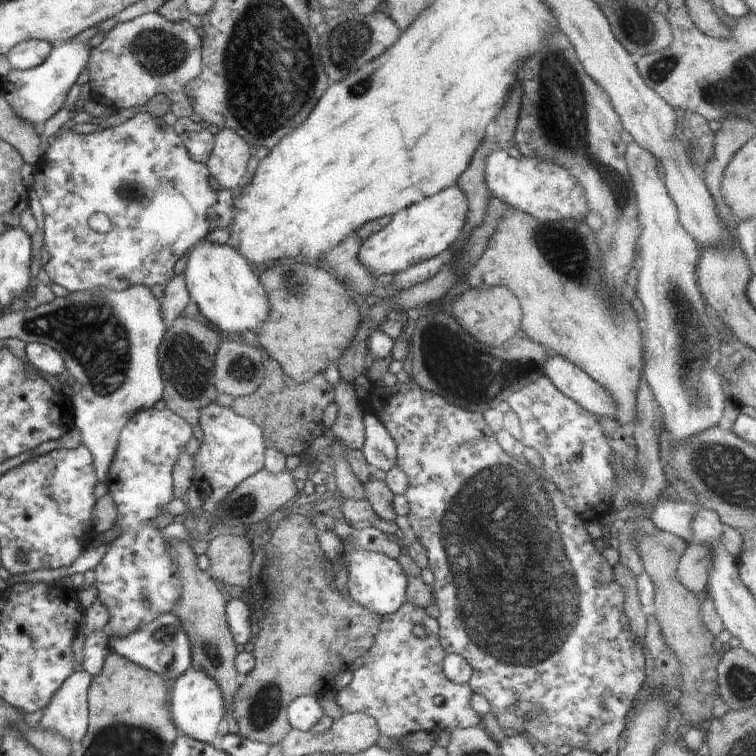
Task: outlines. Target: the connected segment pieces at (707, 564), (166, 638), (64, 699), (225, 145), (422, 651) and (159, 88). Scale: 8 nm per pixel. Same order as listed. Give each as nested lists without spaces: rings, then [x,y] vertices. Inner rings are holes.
[[[688,544],[684,556],[678,562],[678,580],[694,593],[699,593],[708,586],[712,572],[712,554],[704,544]]]
[[[172,613],[162,614],[156,620],[149,622],[149,624],[142,624],[138,630],[125,633],[124,636],[110,633],[108,640],[110,640],[108,642],[110,653],[128,658],[138,666],[143,666],[160,674],[160,676],[164,676],[164,679],[169,682],[173,682],[191,667],[192,651],[188,636],[182,628],[182,622]]]
[[[84,671],[70,674],[58,692],[54,692],[39,722],[40,726],[62,734],[62,738],[68,740],[68,744],[74,748],[88,732],[87,692],[91,680],[92,677]]]
[[[220,129],[205,165],[218,184],[232,190],[246,174],[246,164],[252,153],[253,149],[234,130]]]
[[[406,602],[402,604],[402,606],[400,606],[396,612],[393,612],[392,614],[386,614],[382,617],[382,620],[380,620],[380,626],[378,626],[376,638],[374,640],[374,646],[372,646],[372,648],[370,648],[370,650],[368,650],[367,654],[365,655],[364,664],[362,664],[358,670],[353,671],[350,684],[348,684],[347,687],[342,691],[338,692],[338,695],[335,696],[332,706],[338,710],[339,714],[364,711],[364,714],[368,714],[368,716],[372,716],[372,718],[374,718],[379,728],[380,735],[394,739],[400,739],[408,734],[418,732],[418,730],[426,730],[428,733],[439,734],[442,729],[447,728],[450,730],[450,728],[463,729],[481,726],[482,717],[470,706],[470,696],[472,696],[473,692],[470,690],[468,683],[456,684],[456,682],[448,680],[448,677],[446,674],[444,674],[443,660],[445,653],[446,652],[444,648],[442,648],[442,644],[440,644],[439,640],[439,623],[437,622],[437,619],[430,617],[423,607],[414,606],[414,604]],[[416,624],[426,625],[428,634],[425,637],[420,638],[414,634],[413,629]]]
[[[157,11],[141,14],[129,21],[117,22],[116,26],[106,33],[102,43],[90,50],[87,67],[92,99],[118,110],[144,106],[156,94],[166,94],[170,98],[170,111],[177,117],[190,117],[193,108],[188,96],[184,94],[184,86],[202,72],[202,45],[203,38],[189,21],[169,21]]]

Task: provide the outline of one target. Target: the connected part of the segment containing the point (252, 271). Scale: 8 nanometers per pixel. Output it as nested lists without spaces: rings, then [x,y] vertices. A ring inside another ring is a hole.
[[[197,242],[188,252],[183,272],[191,300],[220,332],[227,332],[234,338],[240,338],[242,332],[255,337],[260,325],[268,320],[270,302],[259,281],[258,272],[233,246]]]

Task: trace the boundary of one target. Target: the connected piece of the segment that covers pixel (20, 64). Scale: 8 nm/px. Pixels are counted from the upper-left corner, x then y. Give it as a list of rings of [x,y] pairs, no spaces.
[[[30,39],[17,44],[8,54],[9,68],[16,68],[18,70],[29,70],[48,58],[52,45],[49,42]]]

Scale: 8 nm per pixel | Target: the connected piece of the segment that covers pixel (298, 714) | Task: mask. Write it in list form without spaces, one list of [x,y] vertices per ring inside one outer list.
[[[314,695],[300,696],[294,699],[287,708],[287,719],[292,729],[307,733],[319,722],[327,710],[327,705]]]

